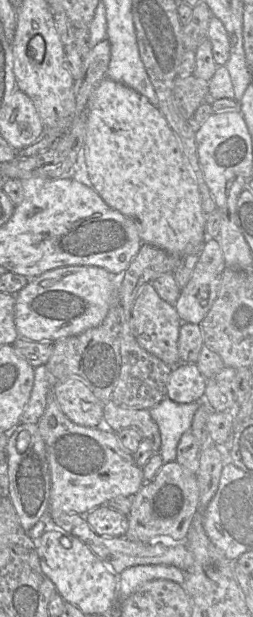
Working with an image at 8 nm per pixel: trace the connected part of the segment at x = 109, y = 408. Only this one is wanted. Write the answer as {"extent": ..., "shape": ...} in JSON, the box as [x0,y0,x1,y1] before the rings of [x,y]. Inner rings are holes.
{"extent":[104,400,161,453],"shape":[[[110,400],[104,405],[104,419],[115,433],[126,428],[137,429],[143,439],[149,439],[153,442],[155,453],[159,453],[161,435],[158,425],[150,415],[149,409],[120,406]]]}

